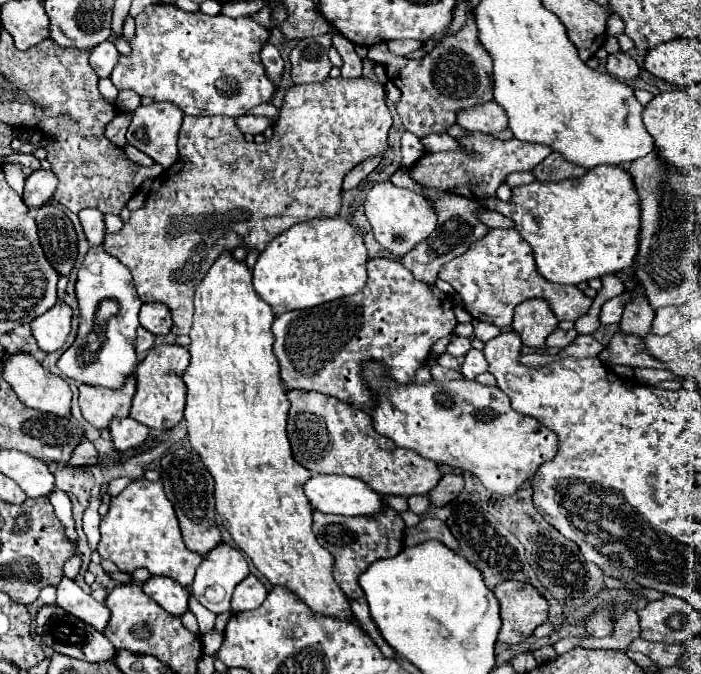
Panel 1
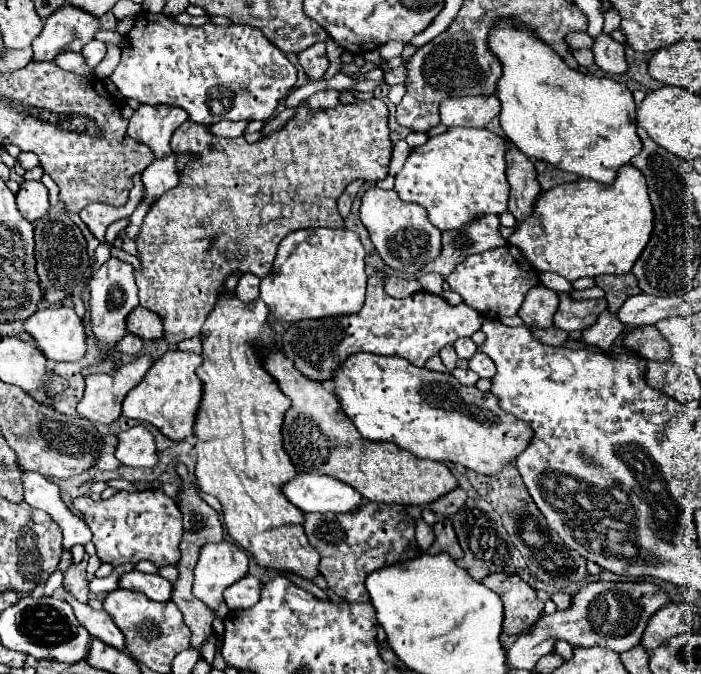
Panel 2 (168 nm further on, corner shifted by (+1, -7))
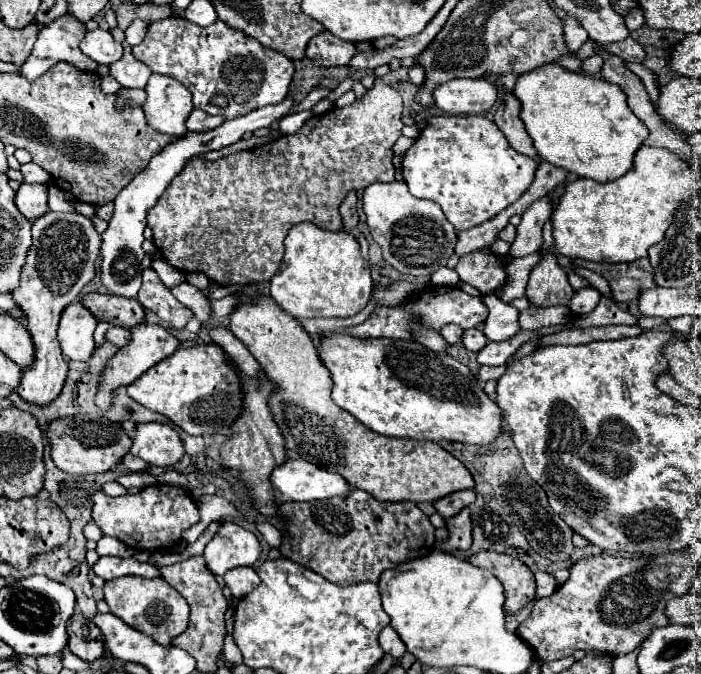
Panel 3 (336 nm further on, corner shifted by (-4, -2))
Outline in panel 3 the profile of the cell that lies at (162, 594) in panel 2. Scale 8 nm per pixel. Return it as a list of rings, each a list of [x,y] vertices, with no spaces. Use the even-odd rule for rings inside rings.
[[[100,556],[98,562],[92,566],[92,572],[106,582],[120,578],[120,576],[128,576],[128,574],[144,576],[144,578],[160,576],[154,564],[138,562],[136,558],[118,558],[118,556]]]

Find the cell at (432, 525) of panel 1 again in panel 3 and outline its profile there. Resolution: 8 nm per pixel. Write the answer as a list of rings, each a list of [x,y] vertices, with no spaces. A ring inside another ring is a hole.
[[[464,508],[460,514],[456,514],[456,518],[448,518],[446,520],[446,528],[450,532],[448,540],[438,544],[438,550],[452,550],[452,548],[460,548],[460,550],[468,550],[472,546],[472,520],[470,520],[470,510]]]

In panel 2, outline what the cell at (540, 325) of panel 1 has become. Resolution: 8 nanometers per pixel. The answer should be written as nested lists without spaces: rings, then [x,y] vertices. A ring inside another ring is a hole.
[[[539,285],[539,287],[533,287],[521,309],[519,309],[519,317],[521,321],[527,325],[527,327],[537,327],[537,329],[547,329],[553,325],[553,315],[559,307],[559,297],[555,291]]]

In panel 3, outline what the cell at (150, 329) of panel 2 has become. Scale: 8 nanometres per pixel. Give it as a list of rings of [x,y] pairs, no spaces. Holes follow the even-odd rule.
[[[86,294],[80,298],[80,302],[100,320],[106,320],[114,326],[132,328],[140,322],[144,322],[144,306],[140,306],[138,300],[130,300],[124,296],[112,296],[112,294]]]

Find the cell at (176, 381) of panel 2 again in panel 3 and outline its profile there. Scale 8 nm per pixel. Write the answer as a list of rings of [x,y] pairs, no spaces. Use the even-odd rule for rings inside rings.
[[[198,344],[192,348],[178,348],[172,356],[160,360],[152,370],[146,370],[136,382],[128,386],[128,394],[140,402],[142,406],[170,418],[174,424],[178,424],[184,432],[194,436],[206,436],[206,434],[228,434],[228,426],[234,424],[234,420],[244,410],[244,390],[240,376],[236,368],[230,362],[230,356],[224,352],[218,344]]]

